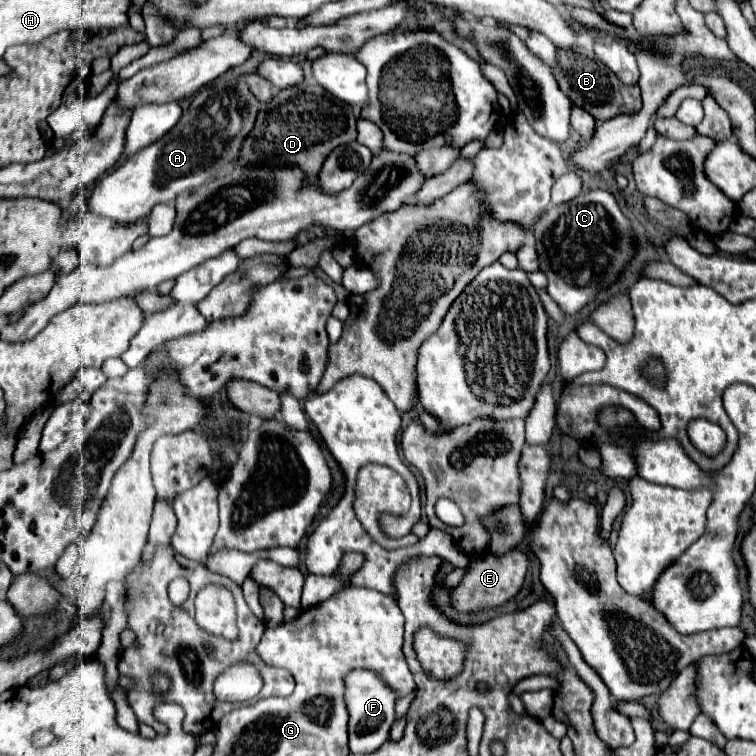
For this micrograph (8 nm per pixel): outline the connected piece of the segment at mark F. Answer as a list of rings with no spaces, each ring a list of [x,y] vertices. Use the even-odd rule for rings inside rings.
[[[372,669],[352,671],[344,677],[344,701],[348,709],[348,735],[352,753],[374,753],[384,741],[388,741],[390,727],[396,719],[396,699],[396,691],[380,677],[380,673],[372,673]]]

